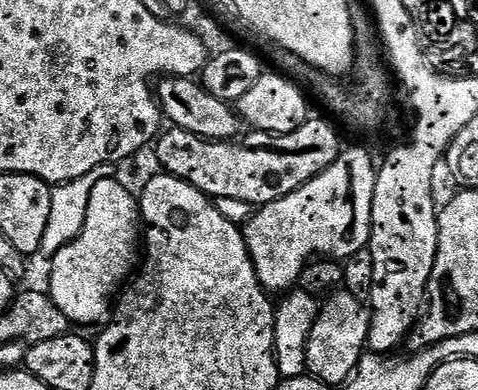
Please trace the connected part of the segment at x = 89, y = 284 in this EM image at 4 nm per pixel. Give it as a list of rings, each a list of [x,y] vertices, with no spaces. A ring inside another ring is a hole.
[[[101,179],[89,196],[88,214],[81,234],[50,260],[48,294],[73,325],[101,325],[109,319],[117,294],[131,277],[133,266],[135,269],[137,265],[141,242],[139,199],[133,197],[119,179]]]

